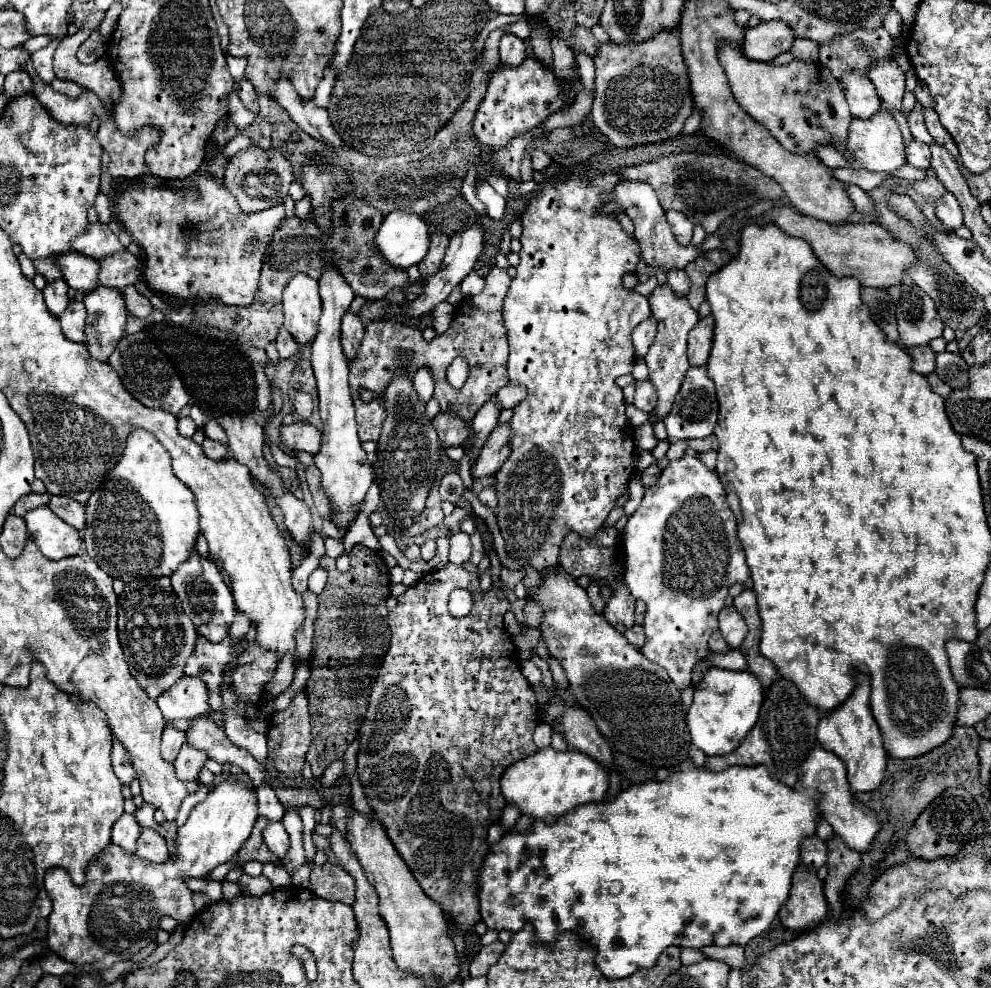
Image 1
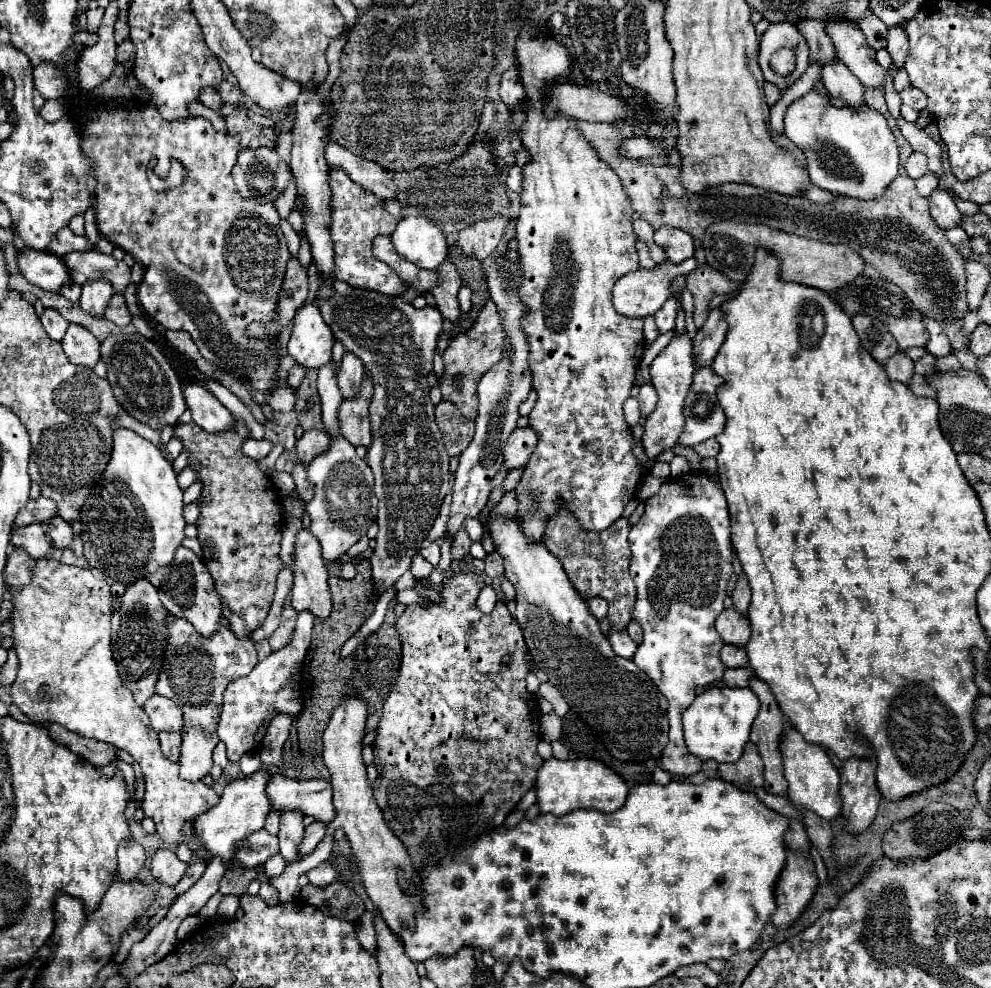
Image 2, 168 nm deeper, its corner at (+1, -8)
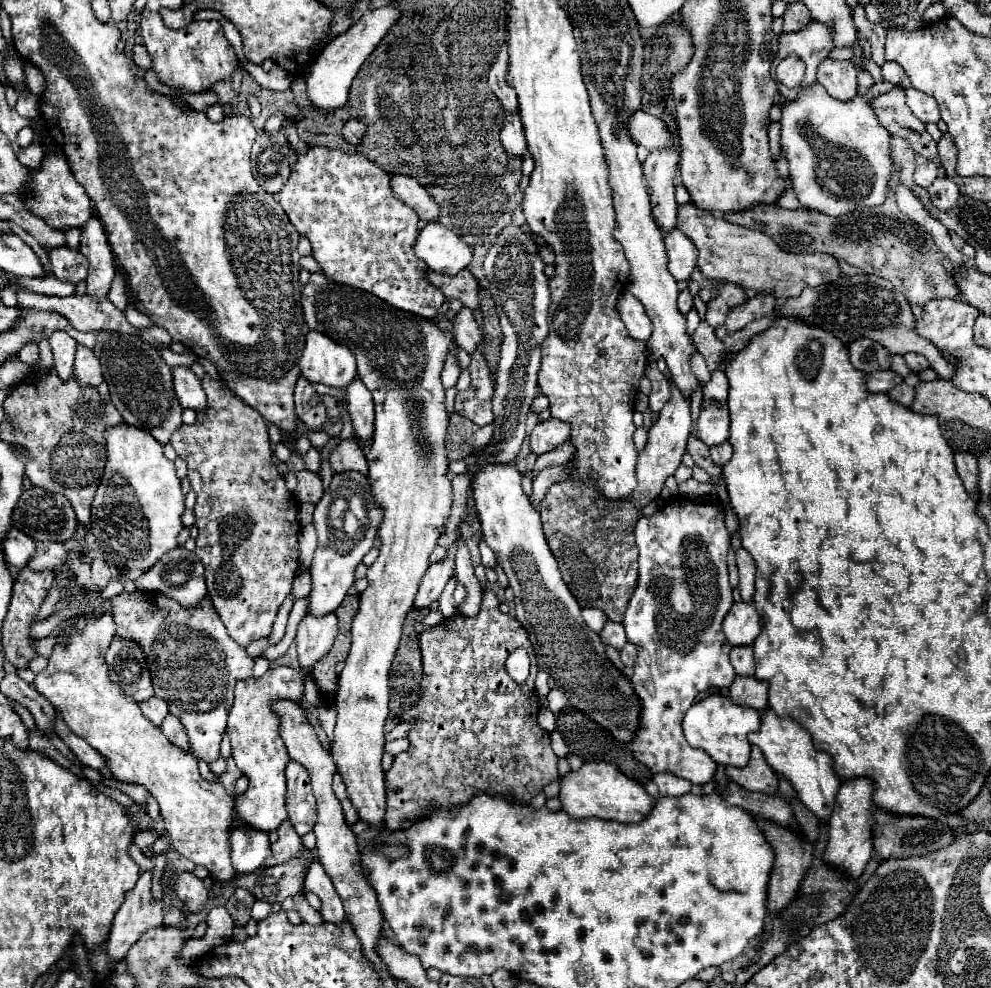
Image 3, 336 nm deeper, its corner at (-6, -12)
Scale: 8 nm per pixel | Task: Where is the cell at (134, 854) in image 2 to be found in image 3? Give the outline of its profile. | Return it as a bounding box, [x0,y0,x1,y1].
[106,872,164,970]

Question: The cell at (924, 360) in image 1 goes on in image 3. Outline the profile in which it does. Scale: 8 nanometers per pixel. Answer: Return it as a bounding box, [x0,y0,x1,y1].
[866,370,902,394]

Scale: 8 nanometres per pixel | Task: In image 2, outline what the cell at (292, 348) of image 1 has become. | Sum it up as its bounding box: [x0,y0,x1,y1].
[287,362,305,388]

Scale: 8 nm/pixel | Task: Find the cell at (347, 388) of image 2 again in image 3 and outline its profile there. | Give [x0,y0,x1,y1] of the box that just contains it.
[346,378,374,442]

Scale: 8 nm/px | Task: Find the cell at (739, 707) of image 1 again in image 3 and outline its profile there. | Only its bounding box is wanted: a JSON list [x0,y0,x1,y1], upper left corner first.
[684,694,760,766]

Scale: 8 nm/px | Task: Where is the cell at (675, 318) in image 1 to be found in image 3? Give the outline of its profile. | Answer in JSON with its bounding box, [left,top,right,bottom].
[630,384,690,508]

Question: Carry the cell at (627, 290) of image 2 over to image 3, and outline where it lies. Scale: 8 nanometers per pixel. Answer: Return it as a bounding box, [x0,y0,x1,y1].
[618,290,652,342]

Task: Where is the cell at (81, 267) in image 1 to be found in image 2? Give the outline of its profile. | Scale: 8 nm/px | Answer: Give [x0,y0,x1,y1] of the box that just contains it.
[19,248,71,292]

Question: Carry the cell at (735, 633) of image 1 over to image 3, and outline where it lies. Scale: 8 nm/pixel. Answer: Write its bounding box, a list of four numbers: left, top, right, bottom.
[724,602,760,646]

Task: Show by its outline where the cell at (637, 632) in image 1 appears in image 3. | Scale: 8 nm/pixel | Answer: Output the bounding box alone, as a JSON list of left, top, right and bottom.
[600,620,626,648]

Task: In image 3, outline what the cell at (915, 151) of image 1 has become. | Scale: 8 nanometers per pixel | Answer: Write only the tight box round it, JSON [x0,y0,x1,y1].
[914,162,938,188]

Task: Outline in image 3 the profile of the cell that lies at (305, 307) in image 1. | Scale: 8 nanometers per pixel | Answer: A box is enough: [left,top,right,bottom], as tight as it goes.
[300,332,356,388]

